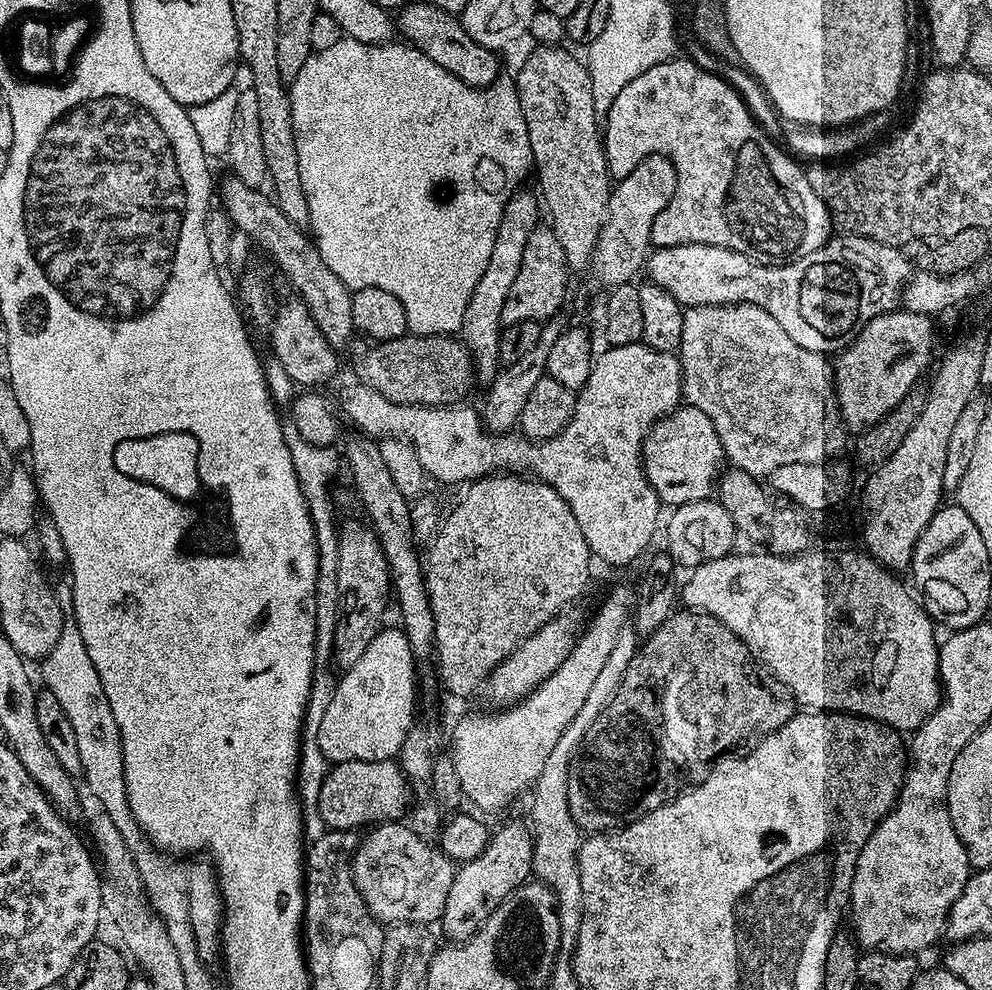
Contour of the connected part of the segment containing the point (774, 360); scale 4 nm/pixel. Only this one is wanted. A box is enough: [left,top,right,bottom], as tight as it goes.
[678,304,846,478]

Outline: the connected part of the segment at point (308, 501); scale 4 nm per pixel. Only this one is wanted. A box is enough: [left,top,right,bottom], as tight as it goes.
[287,438,340,840]

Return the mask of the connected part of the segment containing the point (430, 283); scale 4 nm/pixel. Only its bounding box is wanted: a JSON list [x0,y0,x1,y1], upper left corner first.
[290,38,533,336]

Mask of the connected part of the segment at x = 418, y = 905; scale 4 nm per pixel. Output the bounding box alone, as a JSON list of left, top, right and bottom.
[352,822,456,926]

